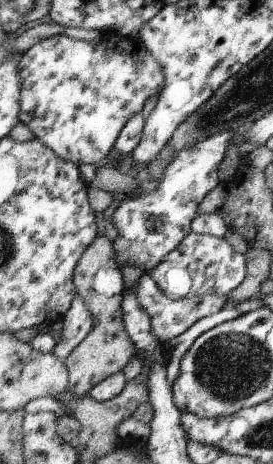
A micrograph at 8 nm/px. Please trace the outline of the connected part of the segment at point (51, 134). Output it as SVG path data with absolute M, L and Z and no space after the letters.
M60 33L36 43L21 55L20 79L22 123L59 158L76 165L95 166L113 153L118 134L130 119L141 113L146 99L162 93L165 69L147 52L138 36L132 39L112 33L110 41L91 42Z

